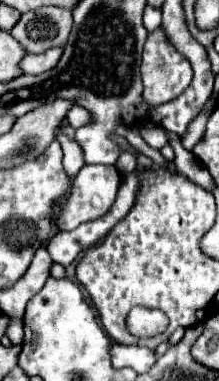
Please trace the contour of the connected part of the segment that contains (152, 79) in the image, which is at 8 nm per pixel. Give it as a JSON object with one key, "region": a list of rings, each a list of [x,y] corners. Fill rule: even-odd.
{"region":[[[162,28],[154,30],[148,36],[140,72],[142,72],[142,80],[144,80],[144,98],[148,104],[164,104],[164,102],[176,98],[186,86],[189,86],[193,76],[190,62],[174,50],[174,46],[166,40],[166,34],[162,32]]]}

